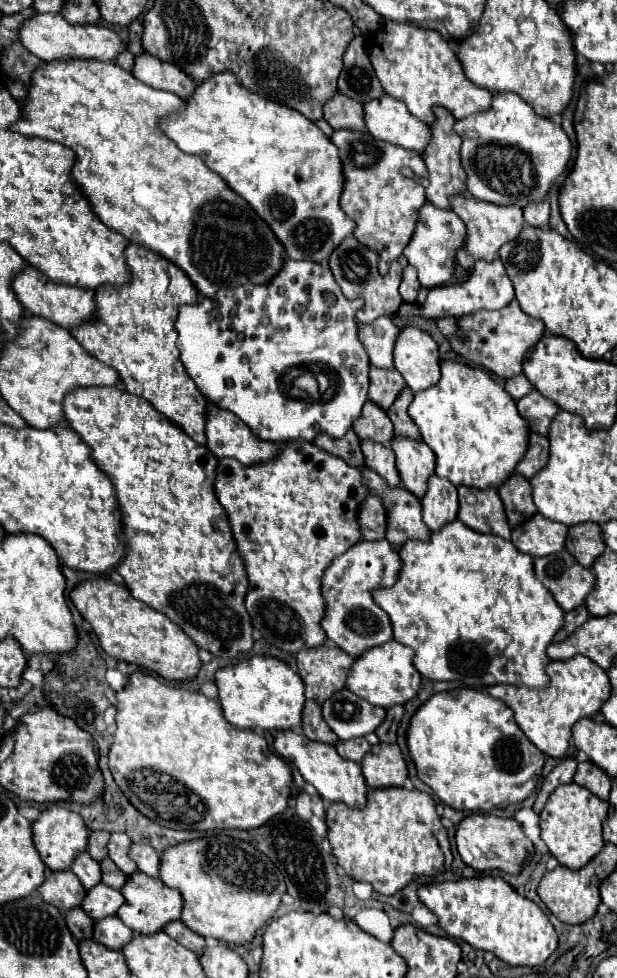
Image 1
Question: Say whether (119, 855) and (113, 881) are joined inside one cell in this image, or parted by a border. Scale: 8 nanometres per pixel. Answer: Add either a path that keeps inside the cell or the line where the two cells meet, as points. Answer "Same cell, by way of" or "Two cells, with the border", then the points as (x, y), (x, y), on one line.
Two cells, with the border (108, 857), (127, 875)

